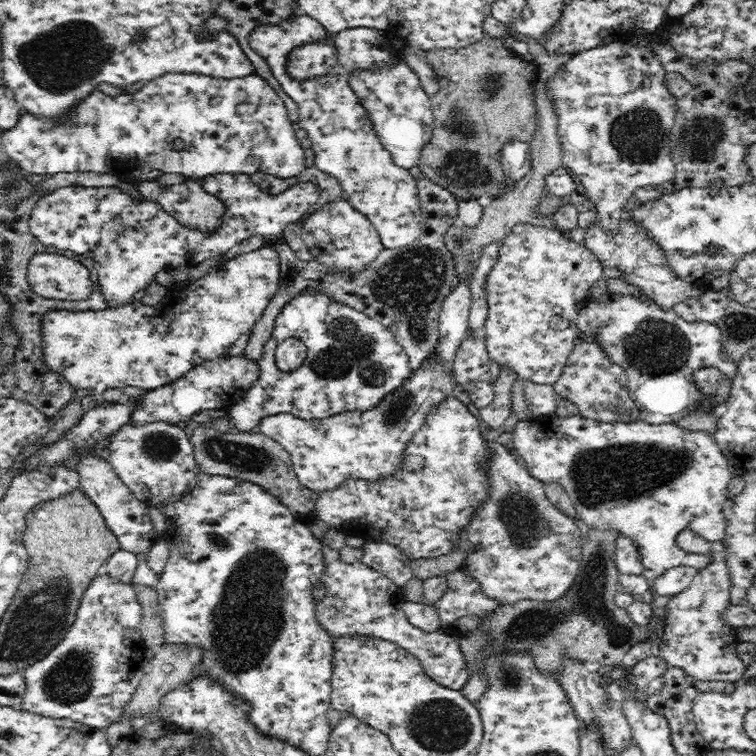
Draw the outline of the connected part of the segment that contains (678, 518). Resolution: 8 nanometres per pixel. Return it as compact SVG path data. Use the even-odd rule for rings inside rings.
M555 412L531 416L530 419L520 419L516 422L516 428L511 432L512 441L511 449L515 454L519 454L524 462L524 466L528 472L536 480L544 485L560 485L562 489L570 496L573 506L576 507L577 516L583 527L588 526L616 526L621 534L630 534L633 538L640 542L641 550L644 550L645 571L643 575L650 582L660 574L664 574L666 570L676 566L693 566L697 569L705 569L713 564L713 551L707 552L690 552L684 550L677 542L678 535L685 530L690 530L696 533L704 541L713 544L720 542L725 535L725 516L724 507L728 504L728 484L735 476L740 475L741 469L736 463L730 462L730 459L725 455L721 446L716 442L713 436L704 433L684 434L678 426L674 424L648 424L648 422L604 422L598 419L590 419L581 413L576 415L558 416Z

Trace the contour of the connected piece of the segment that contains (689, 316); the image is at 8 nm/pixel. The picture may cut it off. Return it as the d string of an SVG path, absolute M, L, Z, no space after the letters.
M706 288L697 296L688 296L682 302L676 302L673 309L686 320L715 323L724 316L728 304L726 294Z

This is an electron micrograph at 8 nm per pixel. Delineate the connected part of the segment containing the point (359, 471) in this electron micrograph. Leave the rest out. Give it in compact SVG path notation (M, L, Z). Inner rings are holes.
M418 370L414 373L414 378L406 382L406 386L390 394L376 409L365 413L342 413L322 421L304 421L295 418L293 414L280 413L265 420L259 432L277 440L289 451L300 482L319 494L340 486L346 478L375 478L376 475L387 474L394 464L398 464L398 454L402 452L406 440L423 424L422 416L426 414L427 408L438 403L444 396L452 395L452 392L451 378L449 374L443 374L443 370Z

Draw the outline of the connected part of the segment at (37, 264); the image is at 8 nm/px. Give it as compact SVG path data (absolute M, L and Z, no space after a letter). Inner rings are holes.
M60 252L38 253L29 262L29 283L48 298L84 300L92 292L89 269L84 262Z

